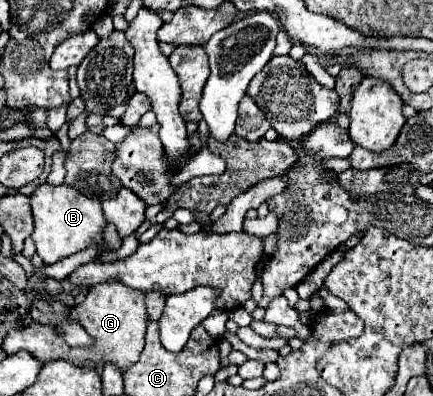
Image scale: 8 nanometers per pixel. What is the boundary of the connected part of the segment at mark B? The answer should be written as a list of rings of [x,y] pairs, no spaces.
[[[40,184],[30,194],[30,206],[32,206],[32,216],[34,216],[32,240],[36,244],[38,256],[46,264],[54,264],[66,258],[68,254],[76,254],[88,246],[102,244],[100,232],[102,232],[102,226],[106,226],[106,220],[102,216],[100,202],[82,196],[72,186]]]

